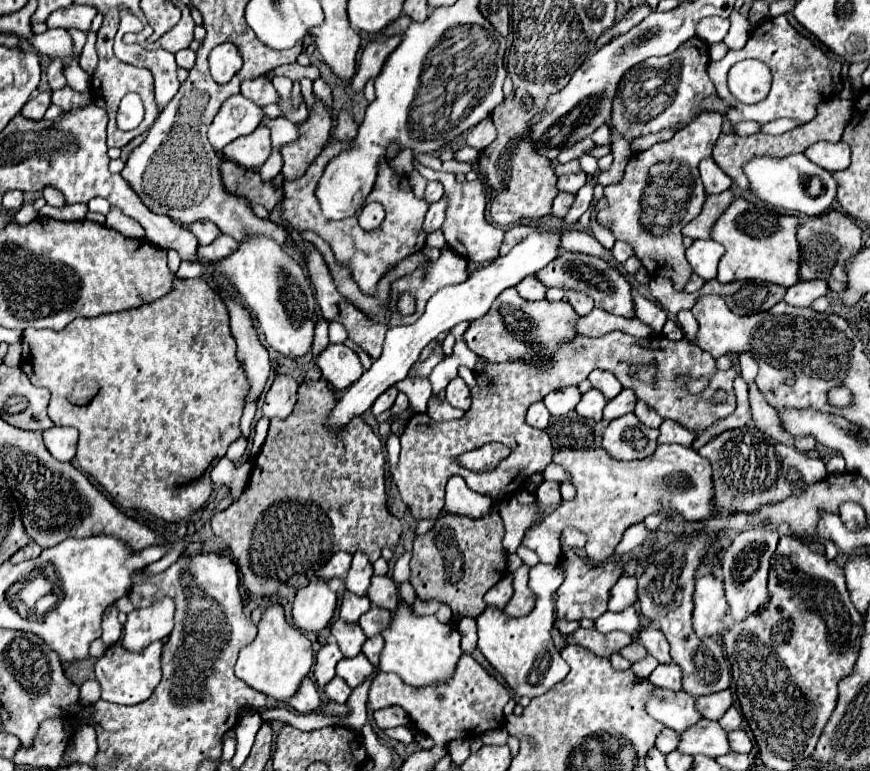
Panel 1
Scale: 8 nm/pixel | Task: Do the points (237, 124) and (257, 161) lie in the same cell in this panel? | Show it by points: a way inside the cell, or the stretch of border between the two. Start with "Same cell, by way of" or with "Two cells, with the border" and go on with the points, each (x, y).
Two cells, with the border (221, 153), (229, 143), (236, 141), (243, 135), (255, 132), (255, 129), (259, 126)

